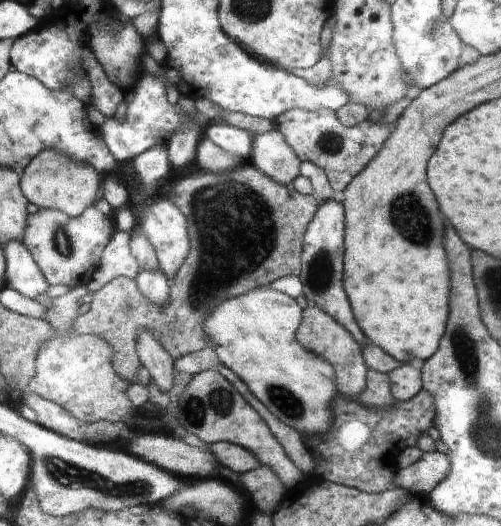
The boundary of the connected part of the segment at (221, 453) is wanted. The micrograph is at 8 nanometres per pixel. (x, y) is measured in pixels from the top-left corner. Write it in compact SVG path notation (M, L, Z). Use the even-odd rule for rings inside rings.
M217 442L208 445L208 451L223 467L229 468L236 475L258 468L260 463L250 451L229 442Z

